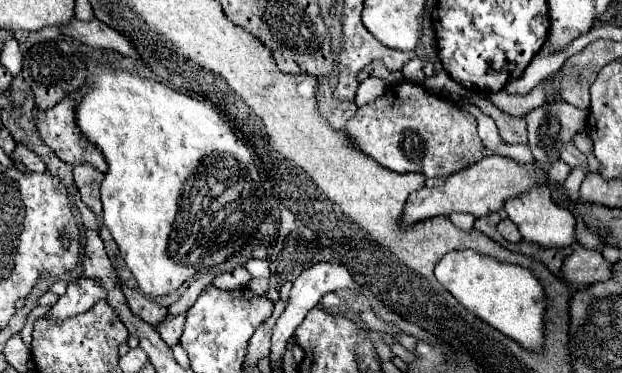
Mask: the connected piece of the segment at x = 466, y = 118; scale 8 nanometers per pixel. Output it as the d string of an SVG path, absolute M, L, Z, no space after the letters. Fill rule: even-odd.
M410 80L388 86L384 96L358 108L344 130L362 152L400 174L424 172L428 178L450 176L470 166L470 162L478 162L484 150L472 114Z

